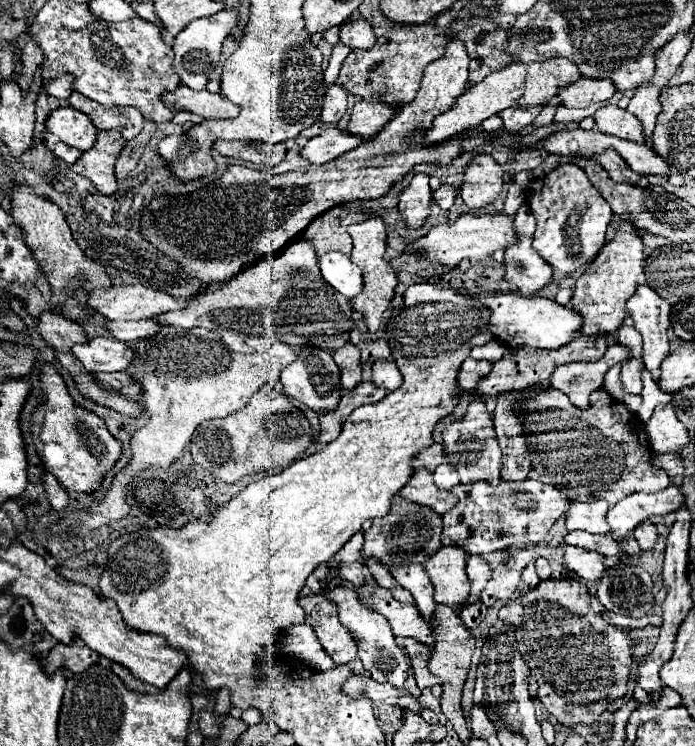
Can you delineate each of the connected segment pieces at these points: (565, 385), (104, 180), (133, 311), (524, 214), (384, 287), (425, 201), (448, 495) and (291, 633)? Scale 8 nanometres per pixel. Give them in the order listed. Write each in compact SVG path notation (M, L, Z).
M621 343L609 345L605 357L601 357L595 363L573 363L573 365L561 365L555 369L551 377L551 387L563 391L573 405L579 409L589 407L589 395L603 387L605 373L617 365L631 359L629 347Z
M99 131L93 149L85 151L71 169L91 179L91 183L97 187L99 193L113 195L117 191L115 161L125 143L127 141L117 131Z
M143 285L131 287L111 287L111 289L95 289L89 293L87 305L91 305L97 313L107 319L127 321L127 319L151 319L159 313L185 309L189 299L175 299L169 293L149 289Z
M521 205L513 227L517 241L505 249L505 281L513 283L527 297L551 283L553 267L531 245L535 221L529 213L529 205Z
M381 217L377 219L367 219L363 223L357 225L349 225L347 233L353 237L353 253L351 253L351 261L359 267L363 267L363 277L365 277L365 289L361 295L357 295L353 299L353 307L355 311L363 313L369 333L375 333L381 325L381 317L383 311L389 307L393 295L395 295L395 287L399 285L399 277L395 273L395 269L389 265L389 261L385 261L385 251L387 251L387 231L385 231L385 223Z
M415 175L411 185L399 195L399 213L409 229L419 229L431 215L431 189L429 175Z
M417 469L409 485L405 485L399 495L413 503L431 507L439 515L445 515L457 503L457 497L451 491L443 491L433 483L433 475L427 469Z
M293 625L287 629L287 635L283 633L279 637L277 647L281 647L287 655L303 661L305 665L313 667L313 669L331 669L335 663L329 659L329 655L325 653L325 649L321 647L321 643L317 641L317 635L313 633L313 629L309 625Z

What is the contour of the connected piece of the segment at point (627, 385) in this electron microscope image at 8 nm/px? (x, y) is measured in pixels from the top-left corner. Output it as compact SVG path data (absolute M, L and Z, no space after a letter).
M631 359L629 363L625 363L621 367L621 381L623 381L623 389L629 393L641 393L643 389L643 365L639 359Z

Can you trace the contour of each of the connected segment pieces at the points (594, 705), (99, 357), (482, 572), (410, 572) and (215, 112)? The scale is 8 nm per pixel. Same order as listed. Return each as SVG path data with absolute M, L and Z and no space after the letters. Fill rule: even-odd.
M581 579L541 581L529 593L505 603L499 609L499 619L515 627L517 647L521 649L521 655L525 657L531 673L539 683L537 697L563 727L571 729L577 723L591 725L607 709L607 701L615 701L627 695L627 681L633 663L631 649L637 645L637 641L631 639L631 635L625 633L621 627L607 625L605 619L591 609L591 597Z
M95 337L85 345L75 345L73 353L89 373L123 371L135 357L133 349L127 343L113 337Z
M471 555L467 561L467 575L471 581L471 601L477 601L491 579L491 567L481 555Z
M401 565L401 567L393 569L391 573L399 581L401 587L411 591L423 619L427 623L433 623L437 603L433 599L433 583L431 583L427 571L423 569L423 565Z
M179 85L175 91L163 91L161 95L167 107L175 107L177 111L189 111L203 119L229 119L237 115L237 105L225 101L219 93L193 91L187 85Z

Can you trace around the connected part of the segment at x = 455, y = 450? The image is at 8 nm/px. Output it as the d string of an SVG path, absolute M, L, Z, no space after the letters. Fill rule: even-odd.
M475 399L469 405L463 421L457 421L443 431L443 441L445 441L445 453L451 459L451 465L455 465L461 475L461 483L489 481L491 485L497 485L501 481L501 477L499 477L501 449L499 449L499 443L495 437L491 413L487 411L487 407L481 399Z

